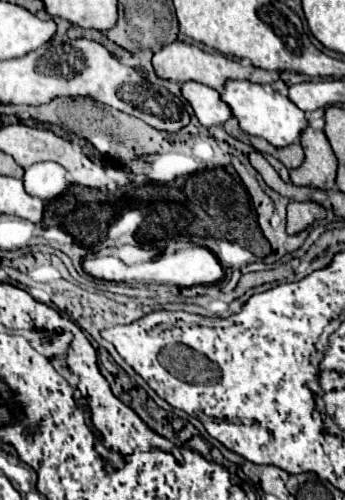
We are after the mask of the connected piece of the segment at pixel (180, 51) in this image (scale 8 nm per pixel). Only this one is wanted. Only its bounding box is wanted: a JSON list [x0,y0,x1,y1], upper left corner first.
[152,42,274,90]

